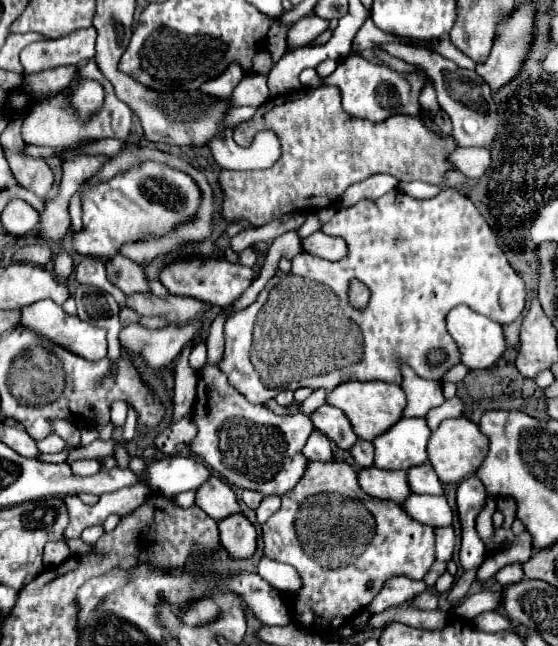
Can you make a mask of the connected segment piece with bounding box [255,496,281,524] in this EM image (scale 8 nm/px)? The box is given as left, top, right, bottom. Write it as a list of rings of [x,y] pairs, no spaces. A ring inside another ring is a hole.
[[[265,496],[261,506],[255,510],[257,512],[257,520],[263,524],[271,514],[275,514],[281,506],[281,498],[279,496]]]

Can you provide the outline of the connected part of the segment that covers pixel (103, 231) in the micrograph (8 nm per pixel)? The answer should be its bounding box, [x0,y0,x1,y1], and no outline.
[71,162,199,258]

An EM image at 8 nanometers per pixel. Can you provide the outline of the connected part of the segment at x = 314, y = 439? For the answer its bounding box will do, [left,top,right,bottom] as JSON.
[303,430,333,462]

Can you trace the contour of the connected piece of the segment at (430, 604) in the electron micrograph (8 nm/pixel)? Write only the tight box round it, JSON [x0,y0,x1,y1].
[413,592,437,610]

